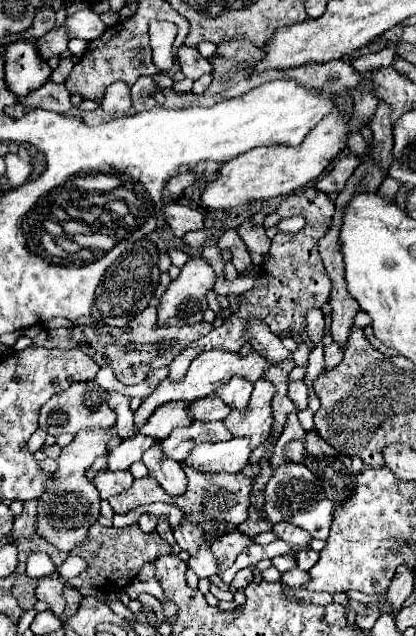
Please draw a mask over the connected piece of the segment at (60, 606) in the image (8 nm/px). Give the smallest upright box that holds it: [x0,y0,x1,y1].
[35,577,65,617]

